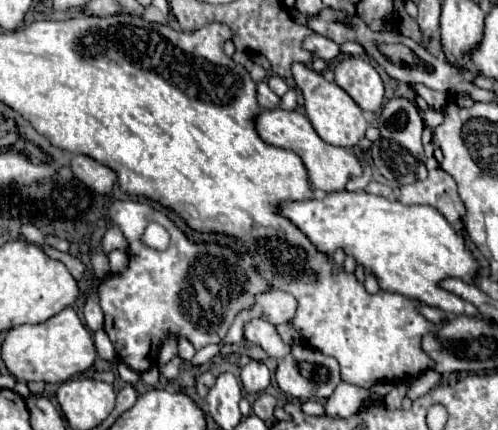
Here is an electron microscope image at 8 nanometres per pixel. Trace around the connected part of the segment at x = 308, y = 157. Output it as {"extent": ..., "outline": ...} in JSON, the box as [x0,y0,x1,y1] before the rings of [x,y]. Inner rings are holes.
{"extent":[254,109,362,193],"outline":[[[266,109],[254,117],[254,127],[262,141],[282,147],[282,149],[290,149],[302,159],[302,163],[308,171],[308,181],[310,181],[312,189],[322,189],[326,193],[342,191],[350,179],[362,175],[362,165],[360,165],[358,157],[344,147],[334,147],[334,145],[328,145],[326,141],[322,141],[318,137],[318,133],[314,131],[310,119],[306,115],[302,115],[300,111]]]}

